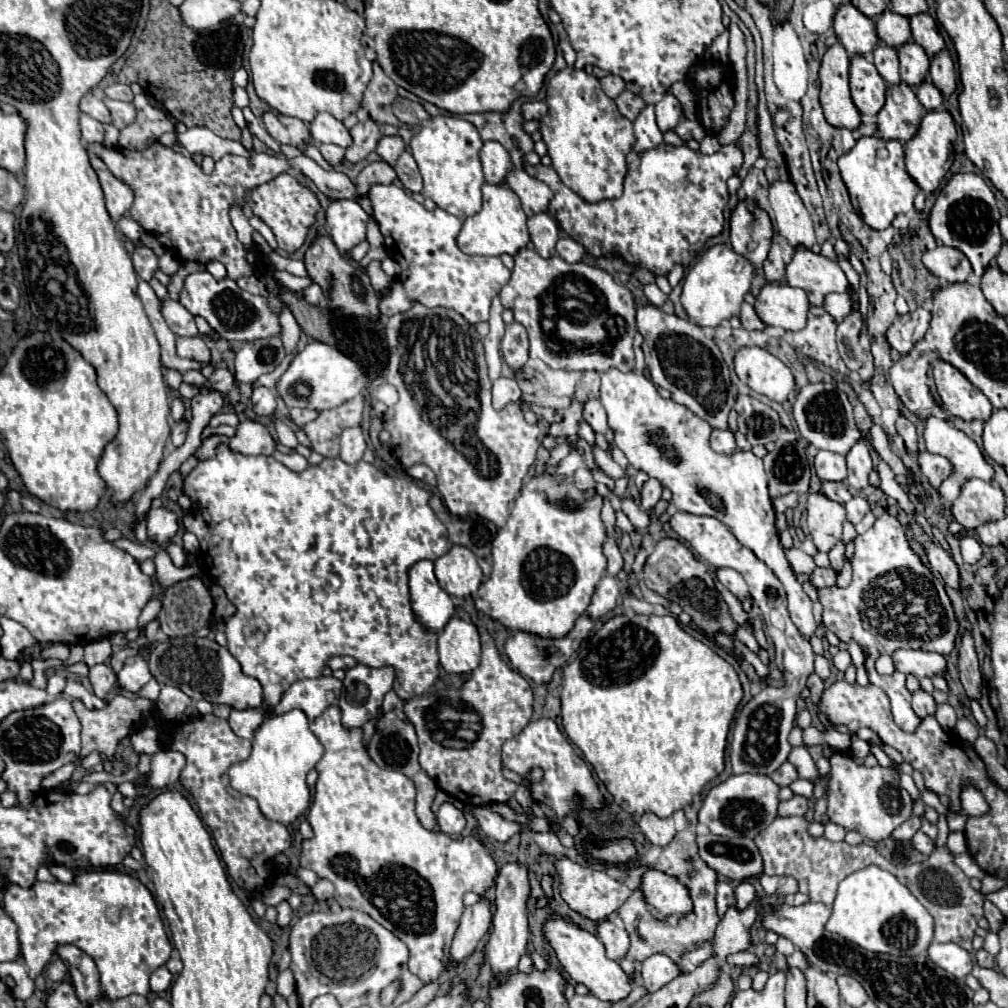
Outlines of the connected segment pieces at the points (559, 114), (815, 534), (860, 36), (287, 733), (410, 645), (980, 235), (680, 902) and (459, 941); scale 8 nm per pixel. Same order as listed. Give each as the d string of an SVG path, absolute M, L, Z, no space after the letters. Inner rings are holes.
M574 67L562 69L548 81L546 103L548 115L540 119L540 131L560 179L590 203L618 197L626 175L626 155L634 145L632 121L620 115L594 75Z
M822 491L808 495L808 529L818 551L830 551L842 537L842 523L846 509L832 499L826 499Z
M852 3L838 7L834 17L834 31L848 55L868 55L878 45L874 19L866 17Z
M300 709L268 719L254 735L250 757L242 763L234 763L228 771L230 785L256 799L266 819L282 825L294 823L308 809L310 789L306 785L306 775L324 755L322 743L314 737L308 725L310 721Z
M226 445L218 449L218 455L214 459L200 461L192 473L184 479L182 489L184 493L194 501L194 509L186 513L184 527L192 533L196 533L200 541L200 565L202 569L210 571L210 575L228 591L228 599L236 605L236 613L226 623L226 637L228 637L228 651L236 657L236 661L242 667L244 675L250 675L262 683L264 699L268 705L276 705L280 701L280 695L294 683L296 679L304 677L318 677L326 661L334 655L350 655L356 661L368 665L368 667L384 667L390 665L396 671L396 693L400 699L410 699L414 695L422 695L432 687L432 683L438 677L438 651L436 641L438 633L426 629L414 615L410 605L410 591L408 591L408 569L420 561L420 559L438 559L450 549L446 527L440 523L440 519L434 515L434 511L428 505L430 493L422 487L418 487L414 481L400 481L410 479L406 474L389 476L376 469L374 465L366 461L358 461L356 465L348 465L342 459L324 459L316 467L308 467L302 473L294 473L288 467L284 467L274 457L246 457L242 453L230 451Z
M956 173L942 187L932 211L930 211L930 229L936 239L948 247L960 249L972 263L976 275L982 275L984 269L998 255L1002 245L1002 235L998 229L1000 209L996 205L994 193L984 177L976 173Z
M640 867L642 879L640 887L646 895L646 903L656 909L662 919L690 915L690 891L678 883L672 875L662 875L662 871L654 871L652 867Z
M482 895L476 905L464 909L460 927L458 927L456 937L452 941L450 961L452 963L456 963L456 961L460 963L464 957L468 957L476 949L480 939L488 933L490 927L492 927L490 901L486 899L486 895Z

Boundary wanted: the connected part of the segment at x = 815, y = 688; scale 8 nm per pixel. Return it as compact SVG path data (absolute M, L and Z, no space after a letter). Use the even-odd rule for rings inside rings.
M810 675L808 677L808 689L810 689L810 699L812 703L818 703L822 691L824 691L824 681L818 675Z

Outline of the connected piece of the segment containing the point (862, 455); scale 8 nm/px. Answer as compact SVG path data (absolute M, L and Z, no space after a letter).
M860 439L848 451L846 463L848 463L848 485L852 485L854 489L864 489L868 485L868 473L874 469L868 453L868 445L864 439Z

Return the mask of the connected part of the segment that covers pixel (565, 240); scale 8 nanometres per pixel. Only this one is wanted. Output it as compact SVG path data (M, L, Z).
M562 237L562 239L558 241L558 245L556 245L556 251L558 251L558 255L560 255L564 261L568 261L568 263L580 263L580 261L584 261L586 255L588 255L586 247L582 247L582 243L578 243L578 241L570 239L570 237Z

